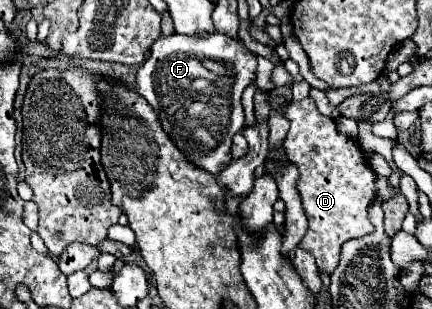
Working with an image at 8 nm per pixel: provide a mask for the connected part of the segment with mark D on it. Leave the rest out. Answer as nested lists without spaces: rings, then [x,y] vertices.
[[[310,98],[290,102],[286,106],[286,116],[290,120],[290,130],[284,146],[290,162],[300,170],[298,190],[310,224],[300,246],[314,254],[318,270],[332,274],[340,258],[340,246],[350,238],[374,230],[368,220],[368,206],[376,196],[374,172],[368,168],[356,140],[342,136],[336,130],[334,120],[322,116]]]

